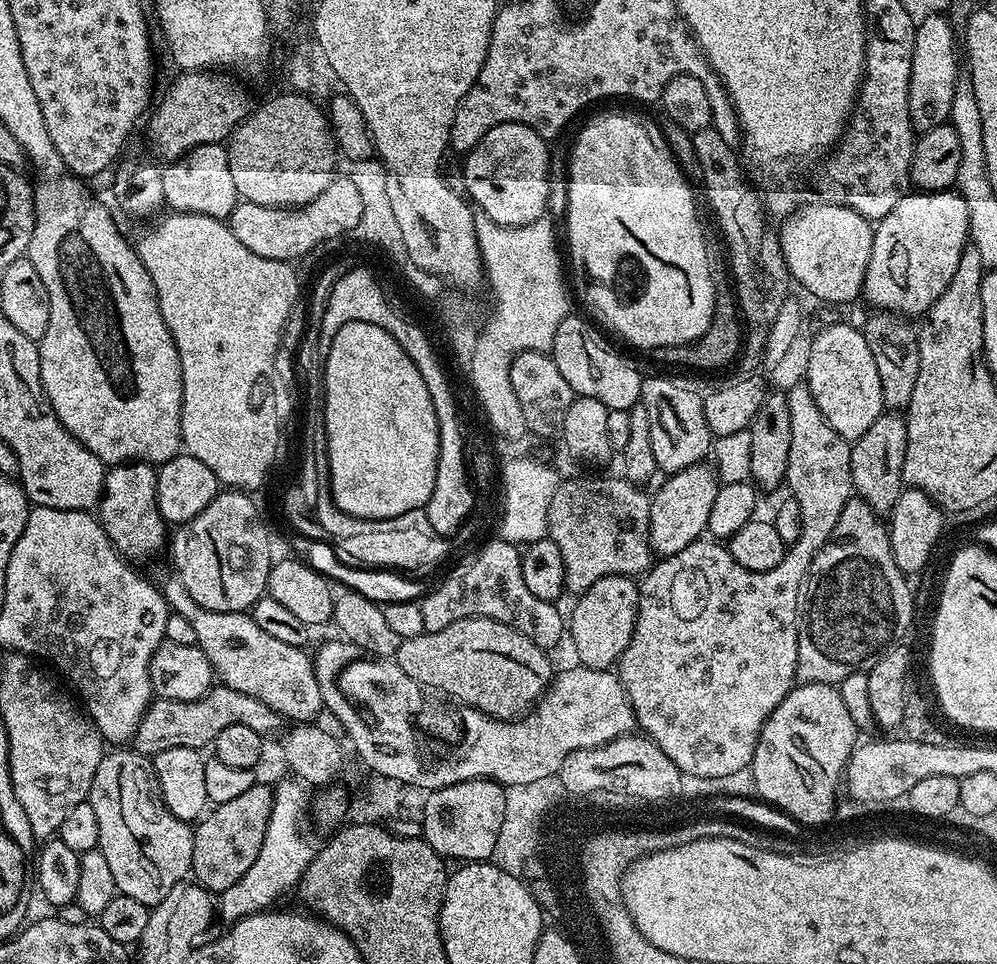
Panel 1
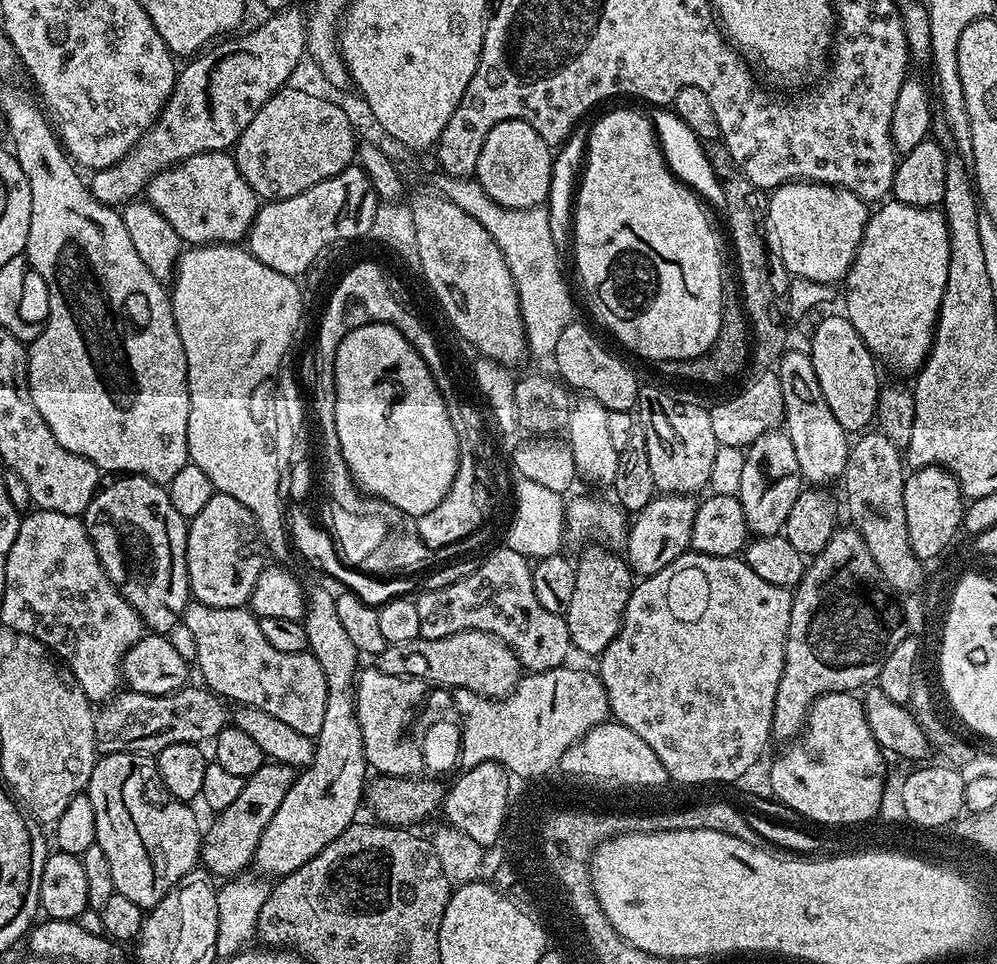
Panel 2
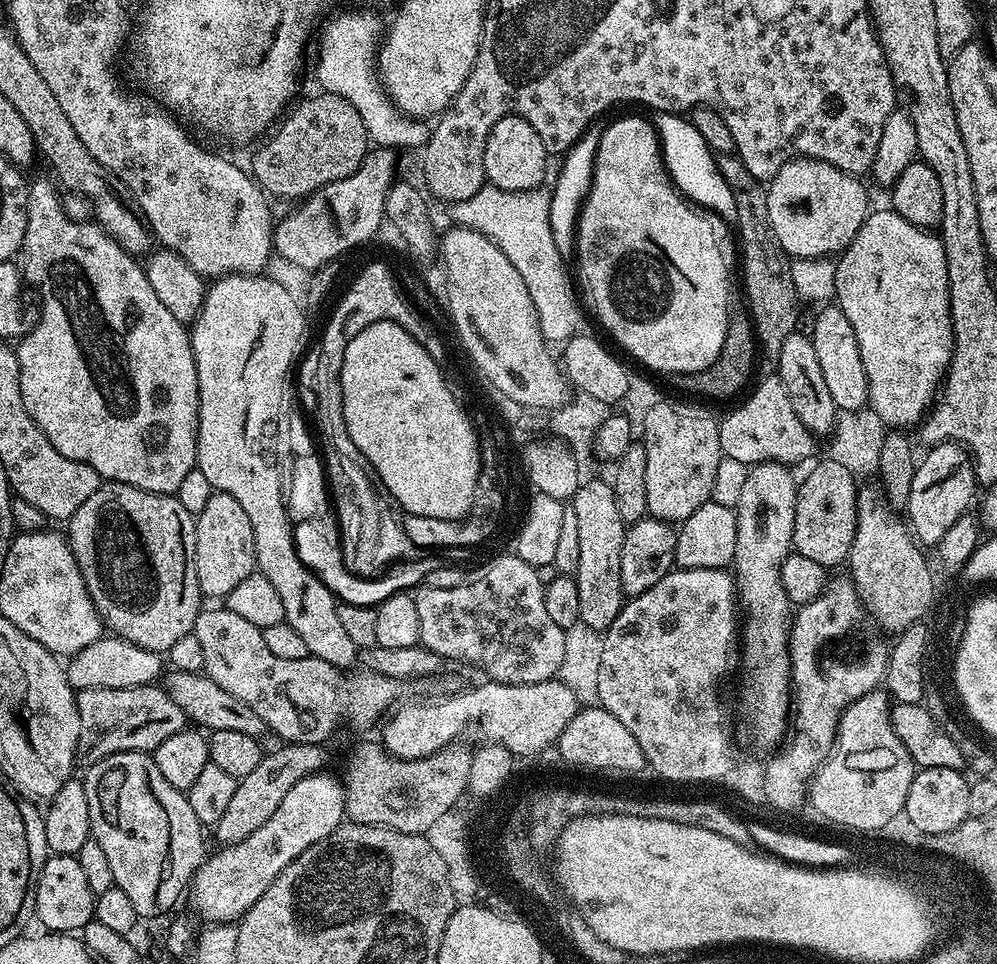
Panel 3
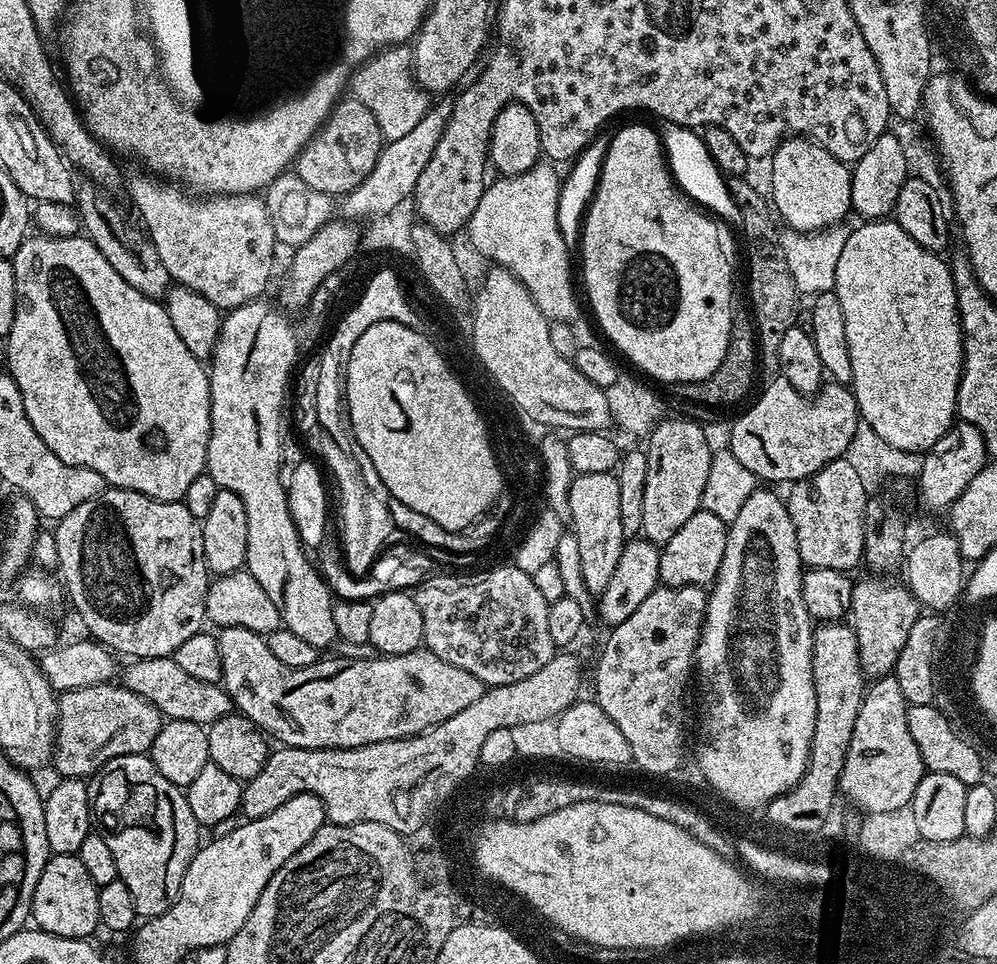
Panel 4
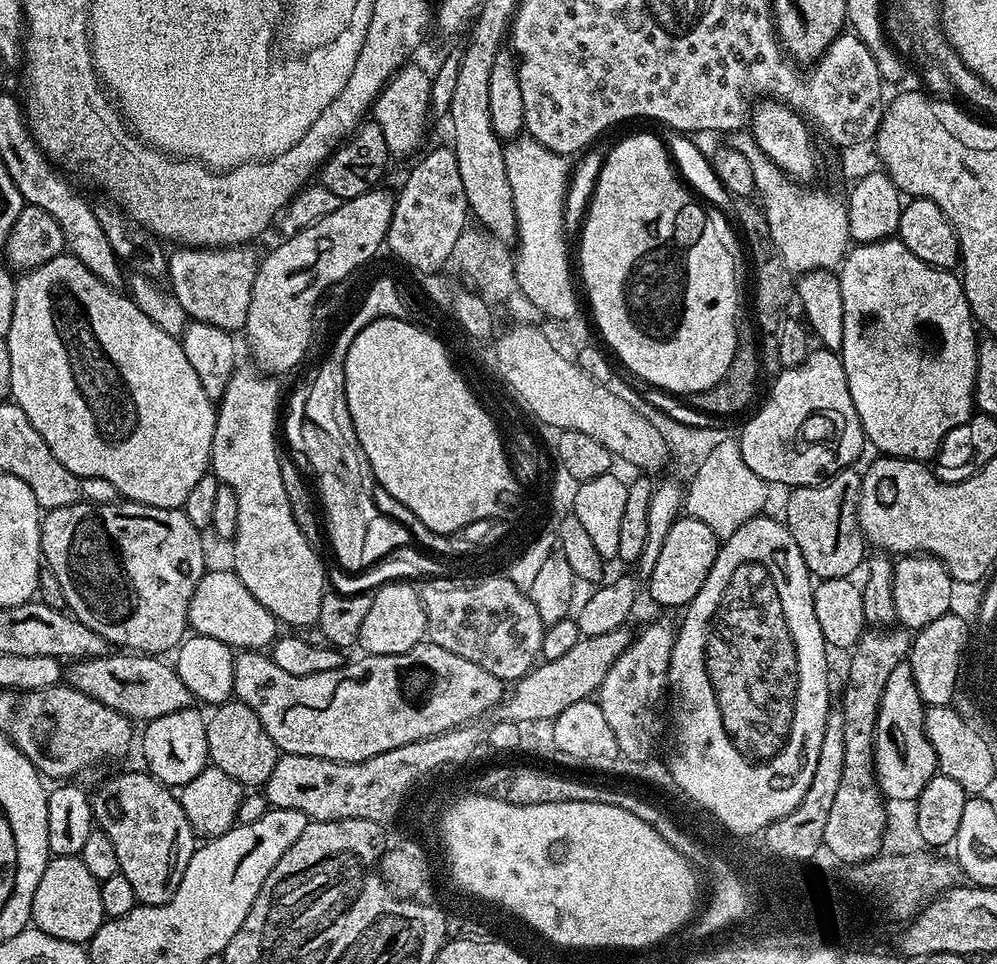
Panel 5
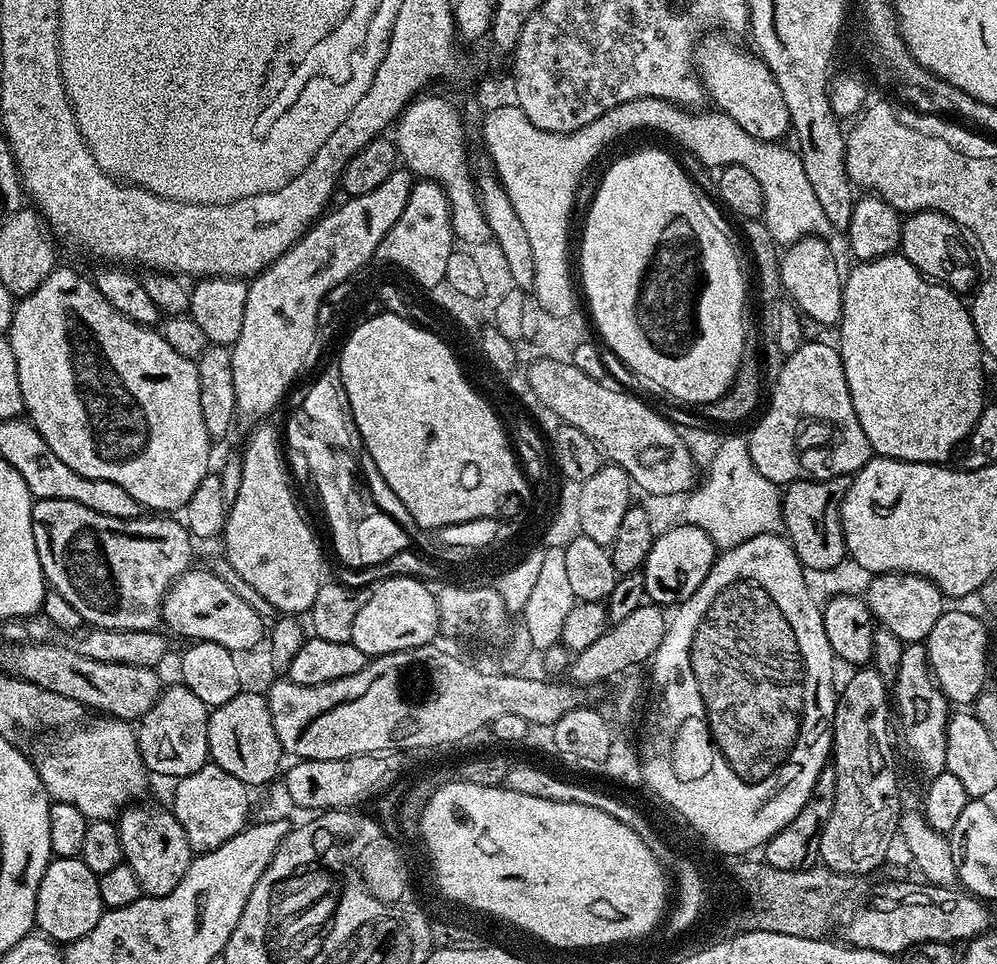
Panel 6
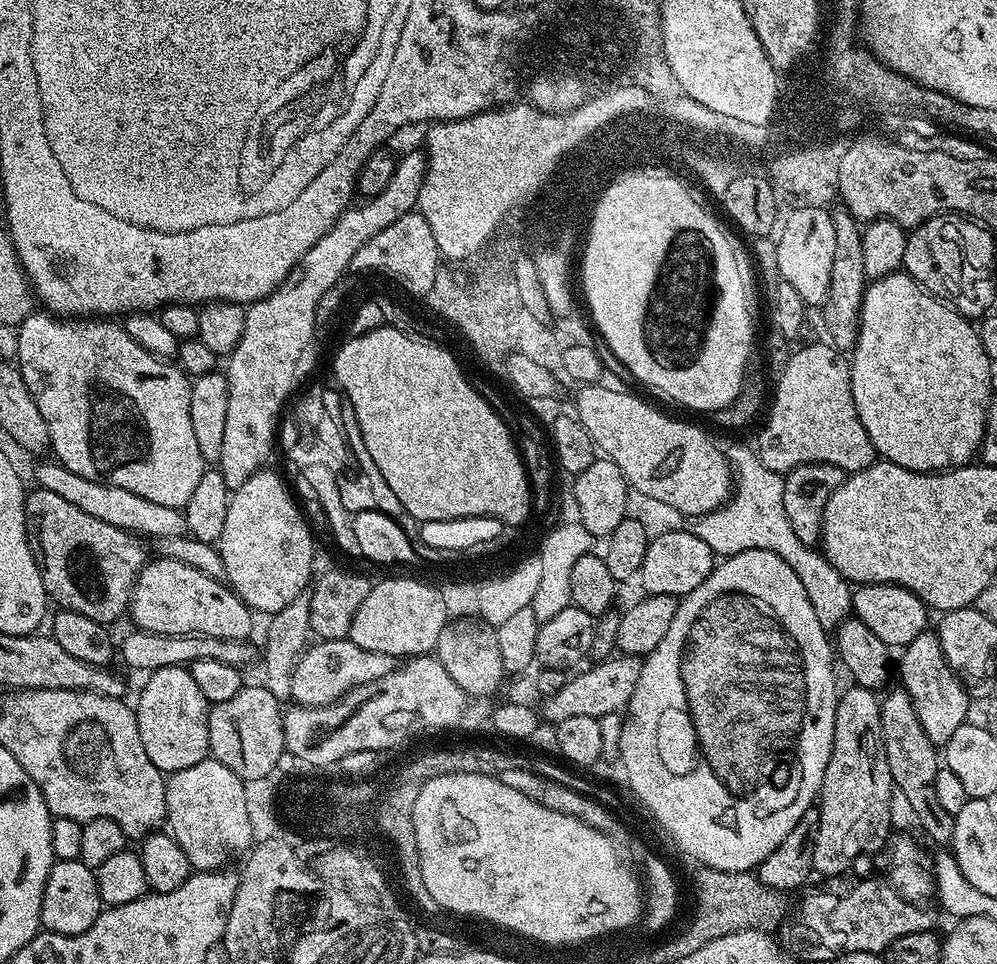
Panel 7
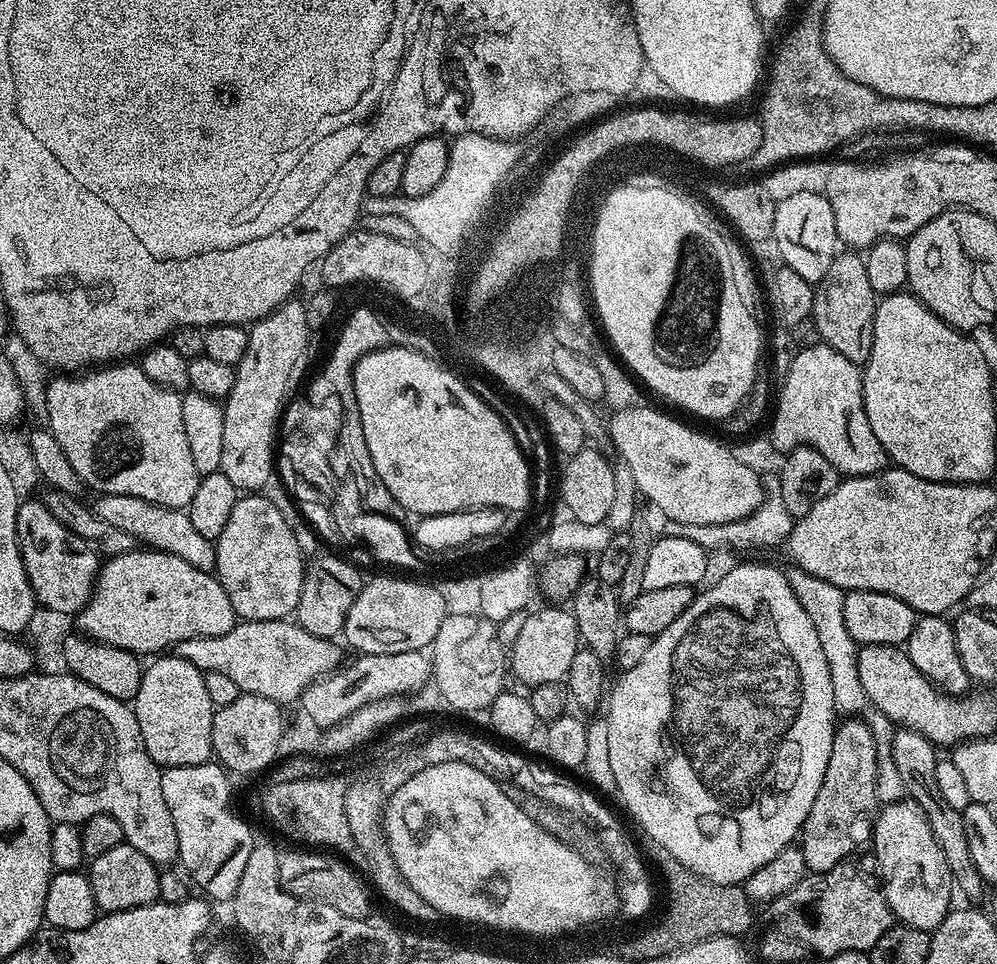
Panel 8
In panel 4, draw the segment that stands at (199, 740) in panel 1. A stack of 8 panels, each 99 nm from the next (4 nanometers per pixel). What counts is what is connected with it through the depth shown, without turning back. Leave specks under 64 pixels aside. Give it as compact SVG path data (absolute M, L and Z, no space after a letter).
M120 682L95 684L78 690L59 693L56 702L56 738L51 763L64 778L92 778L110 758L122 758L126 754L145 755L151 749L154 738L166 723L165 716L146 698L134 694Z

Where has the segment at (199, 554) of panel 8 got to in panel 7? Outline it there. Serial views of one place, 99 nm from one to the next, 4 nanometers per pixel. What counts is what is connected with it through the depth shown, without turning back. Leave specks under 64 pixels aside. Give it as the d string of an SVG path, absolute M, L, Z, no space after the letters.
M52 458L41 459L37 464L40 465L36 468L35 483L39 487L59 494L60 497L66 498L66 502L78 506L78 510L83 510L85 514L90 514L101 522L110 522L110 526L118 526L141 538L156 539L185 535L184 514L179 508L150 502L150 498L141 498L139 494L130 494L130 490L122 490L122 486L99 484L90 478L82 478L71 472L65 464Z

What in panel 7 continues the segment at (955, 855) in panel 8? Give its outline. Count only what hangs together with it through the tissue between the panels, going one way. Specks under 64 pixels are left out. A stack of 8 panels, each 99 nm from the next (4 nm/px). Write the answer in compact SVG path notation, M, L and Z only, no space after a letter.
M903 686L895 687L889 687L880 696L882 738L886 746L886 762L890 762L890 774L895 791L906 794L906 799L911 802L914 809L917 825L921 829L924 827L925 832L940 844L938 846L951 845L954 818L946 810L942 810L942 802L938 802L938 794L934 790L938 770L942 766L937 745L930 742L922 722L918 722L918 714L914 710L910 694Z

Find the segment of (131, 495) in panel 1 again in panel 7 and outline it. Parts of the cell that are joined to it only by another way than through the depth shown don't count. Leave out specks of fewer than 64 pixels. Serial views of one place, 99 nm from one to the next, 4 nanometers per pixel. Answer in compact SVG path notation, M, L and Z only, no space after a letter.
M36 486L25 495L24 519L36 565L40 567L48 599L61 609L69 608L105 626L127 613L132 588L150 559L149 549L139 536L101 522L59 494Z

